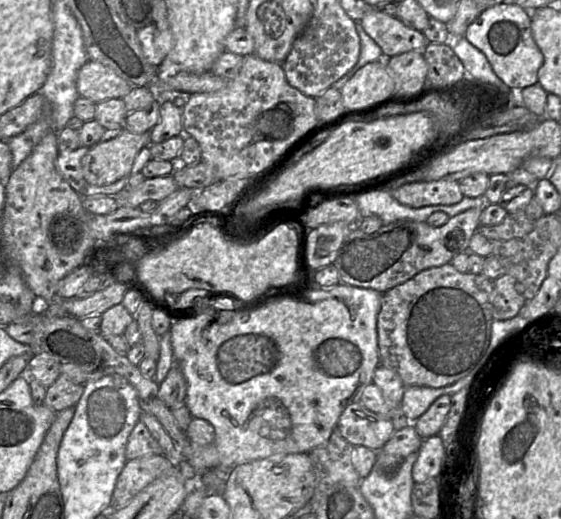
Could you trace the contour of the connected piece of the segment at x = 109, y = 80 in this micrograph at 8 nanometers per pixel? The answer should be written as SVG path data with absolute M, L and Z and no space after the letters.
M88 60L79 70L76 80L79 96L99 103L113 98L123 98L133 86L112 69L97 61Z

